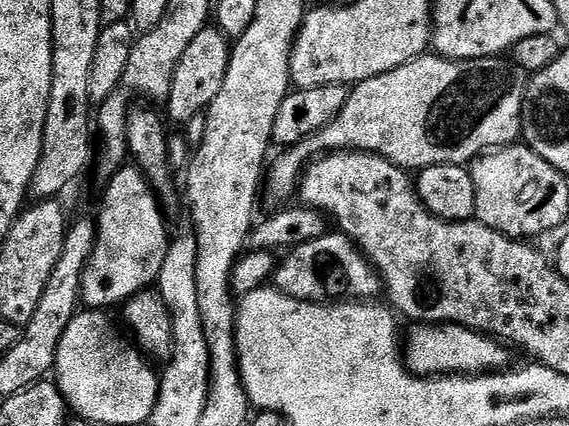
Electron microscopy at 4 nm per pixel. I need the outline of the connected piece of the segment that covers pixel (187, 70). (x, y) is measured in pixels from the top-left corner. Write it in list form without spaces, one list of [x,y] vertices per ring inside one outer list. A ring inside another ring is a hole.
[[[207,26],[200,30],[200,34],[196,34],[196,38],[192,38],[188,50],[184,50],[184,55],[180,57],[176,74],[172,74],[170,95],[164,101],[165,107],[170,107],[171,121],[174,119],[178,126],[185,126],[192,117],[205,113],[212,98],[216,98],[216,94],[220,94],[224,86],[224,74],[228,74],[231,47],[231,41],[217,26]]]

